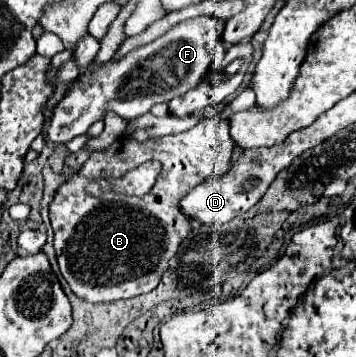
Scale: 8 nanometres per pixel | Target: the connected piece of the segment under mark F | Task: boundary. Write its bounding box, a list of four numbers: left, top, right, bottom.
[46,16,224,144]

